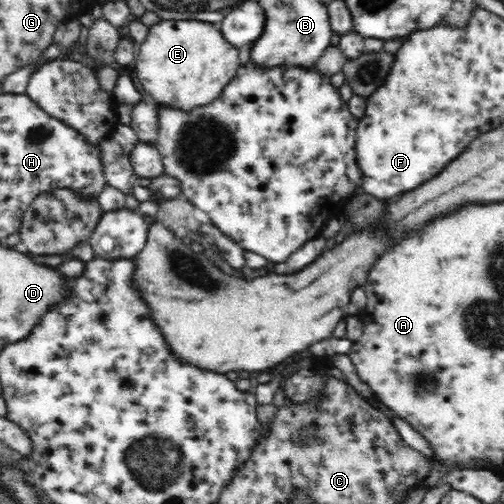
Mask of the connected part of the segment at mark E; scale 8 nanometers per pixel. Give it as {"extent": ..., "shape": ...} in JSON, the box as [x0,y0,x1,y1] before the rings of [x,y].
{"extent":[134,20,241,112],"shape":[[[163,20],[159,21],[154,26],[150,27],[146,38],[140,43],[140,53],[135,56],[134,68],[136,70],[136,76],[140,80],[144,90],[148,91],[157,102],[159,106],[166,106],[177,108],[184,112],[188,112],[190,108],[204,107],[206,104],[210,104],[212,100],[216,99],[217,96],[222,94],[222,91],[227,88],[229,82],[237,75],[237,70],[241,67],[240,59],[238,59],[238,48],[228,44],[225,38],[220,34],[219,28],[216,28],[217,24],[210,22],[198,22],[198,20]]]}

